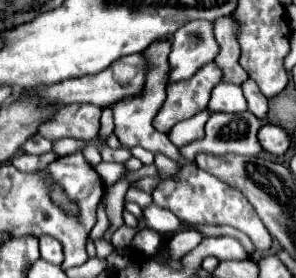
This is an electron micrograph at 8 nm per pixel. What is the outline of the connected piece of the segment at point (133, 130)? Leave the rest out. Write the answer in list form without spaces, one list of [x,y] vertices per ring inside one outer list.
[[[162,40],[162,42],[154,42],[146,52],[146,58],[150,62],[150,74],[146,78],[146,86],[142,90],[140,96],[136,98],[124,98],[114,106],[114,122],[116,122],[116,136],[122,142],[122,146],[126,148],[134,148],[134,146],[142,146],[154,154],[164,154],[170,160],[178,162],[180,166],[190,164],[190,160],[186,160],[180,150],[168,140],[168,136],[164,136],[162,132],[154,130],[152,126],[152,118],[156,116],[158,108],[162,106],[164,98],[166,98],[166,72],[168,72],[168,54],[170,54],[170,42]]]

